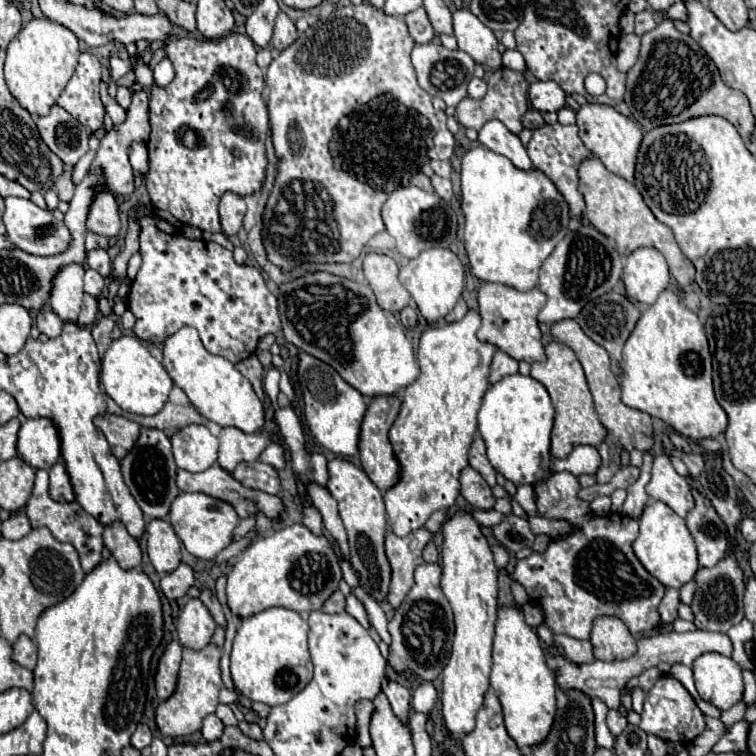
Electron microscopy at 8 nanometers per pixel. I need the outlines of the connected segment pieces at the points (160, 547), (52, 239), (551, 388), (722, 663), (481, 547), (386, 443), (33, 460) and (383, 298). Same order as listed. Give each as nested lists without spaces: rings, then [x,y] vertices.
[[[152,520],[146,526],[148,556],[158,572],[172,572],[180,564],[180,540],[168,520]]]
[[[6,198],[6,210],[4,210],[4,226],[8,232],[8,238],[24,252],[36,254],[36,256],[54,256],[68,250],[70,244],[70,232],[64,226],[64,222],[56,220],[48,210],[38,208],[32,200],[26,198]]]
[[[550,342],[546,346],[546,362],[534,362],[530,376],[542,382],[552,398],[552,404],[556,408],[556,420],[552,430],[552,444],[550,454],[554,458],[566,458],[576,446],[590,444],[600,446],[608,434],[608,430],[602,426],[602,422],[596,416],[594,402],[584,378],[584,370],[576,358],[576,354],[562,342]]]
[[[702,654],[692,664],[696,690],[704,702],[714,704],[720,710],[728,710],[742,700],[742,668],[728,656]]]
[[[458,512],[444,526],[442,544],[442,576],[440,587],[454,610],[456,636],[450,662],[442,672],[442,716],[446,732],[460,742],[474,730],[474,718],[488,692],[488,676],[492,668],[492,638],[498,608],[498,570],[492,550],[480,526],[468,512]]]
[[[380,396],[370,400],[368,404],[368,412],[364,416],[362,422],[362,432],[360,432],[360,462],[364,472],[368,474],[368,478],[382,490],[390,490],[398,480],[400,480],[400,462],[396,462],[390,438],[388,438],[388,430],[394,424],[396,416],[400,412],[400,400],[398,396]]]
[[[28,418],[18,432],[18,454],[32,466],[50,470],[60,460],[60,436],[50,418]]]
[[[370,252],[364,258],[362,270],[364,270],[364,276],[366,276],[370,288],[376,294],[378,304],[384,310],[400,312],[402,308],[408,306],[410,294],[398,280],[398,264],[394,258],[386,256],[386,254]]]

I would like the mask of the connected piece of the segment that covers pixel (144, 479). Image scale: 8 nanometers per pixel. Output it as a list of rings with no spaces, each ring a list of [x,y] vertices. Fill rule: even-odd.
[[[142,428],[140,438],[136,440],[134,448],[128,452],[126,458],[120,460],[124,482],[134,496],[140,510],[150,518],[164,518],[170,512],[170,504],[178,496],[176,486],[176,462],[172,458],[170,438],[158,428]]]

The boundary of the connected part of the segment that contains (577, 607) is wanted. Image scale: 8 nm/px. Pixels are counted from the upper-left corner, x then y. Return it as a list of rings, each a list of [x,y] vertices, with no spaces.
[[[568,472],[550,474],[544,482],[538,482],[534,486],[538,494],[538,514],[548,518],[566,518],[572,522],[574,532],[566,538],[554,540],[548,544],[544,554],[532,554],[516,564],[516,570],[512,574],[512,580],[520,582],[528,594],[542,606],[544,610],[544,622],[552,628],[554,634],[568,634],[578,640],[590,638],[592,622],[598,616],[616,616],[626,622],[632,636],[638,636],[640,632],[650,632],[660,622],[658,604],[666,592],[666,586],[654,578],[646,568],[640,564],[636,554],[632,552],[632,542],[638,536],[638,522],[634,518],[628,518],[624,514],[608,514],[608,516],[592,516],[588,510],[588,502],[578,500],[578,478]]]

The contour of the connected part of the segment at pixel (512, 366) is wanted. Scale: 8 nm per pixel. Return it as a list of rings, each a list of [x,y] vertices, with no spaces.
[[[496,350],[494,354],[494,362],[490,368],[490,384],[498,382],[500,378],[508,376],[508,374],[516,374],[518,372],[518,362],[514,358],[510,358],[506,352]]]

